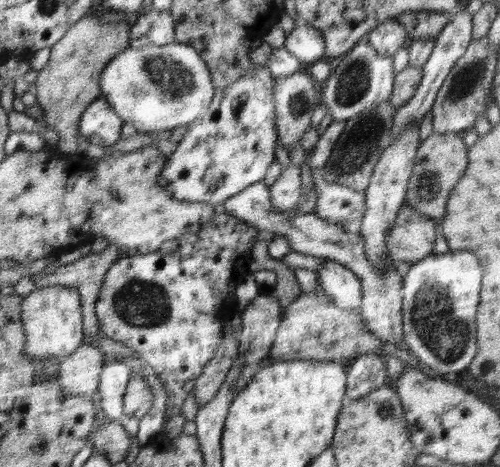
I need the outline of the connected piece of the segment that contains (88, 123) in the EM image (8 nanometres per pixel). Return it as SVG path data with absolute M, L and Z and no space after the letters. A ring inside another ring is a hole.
M101 95L84 110L78 122L81 137L94 145L108 147L120 139L125 122Z

